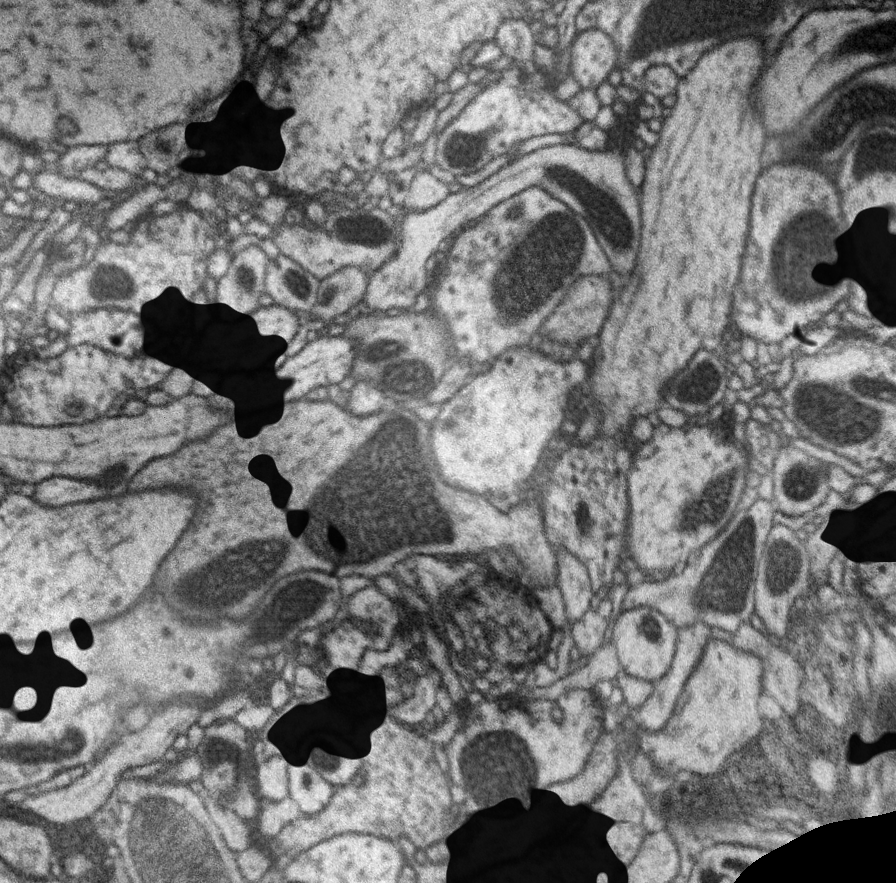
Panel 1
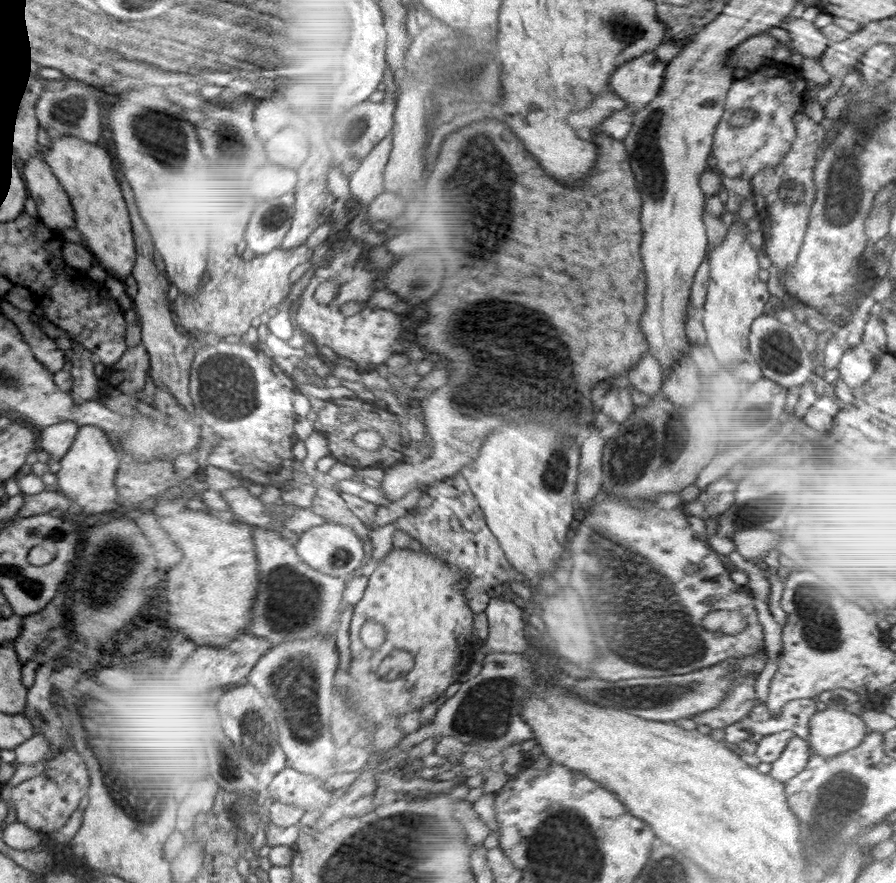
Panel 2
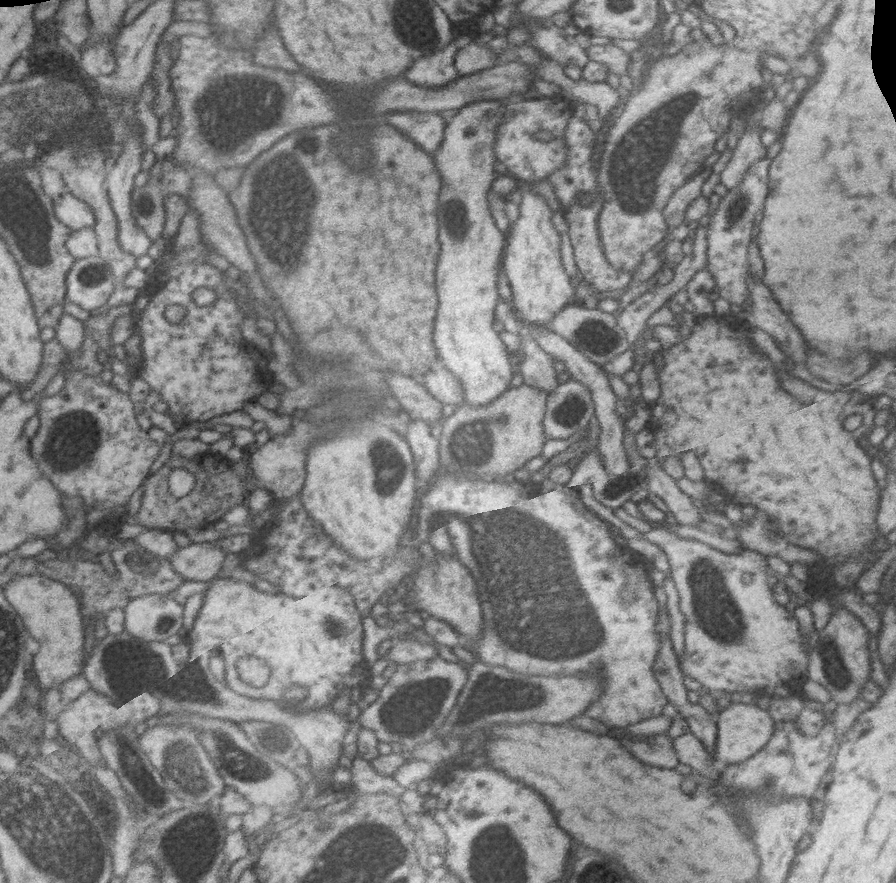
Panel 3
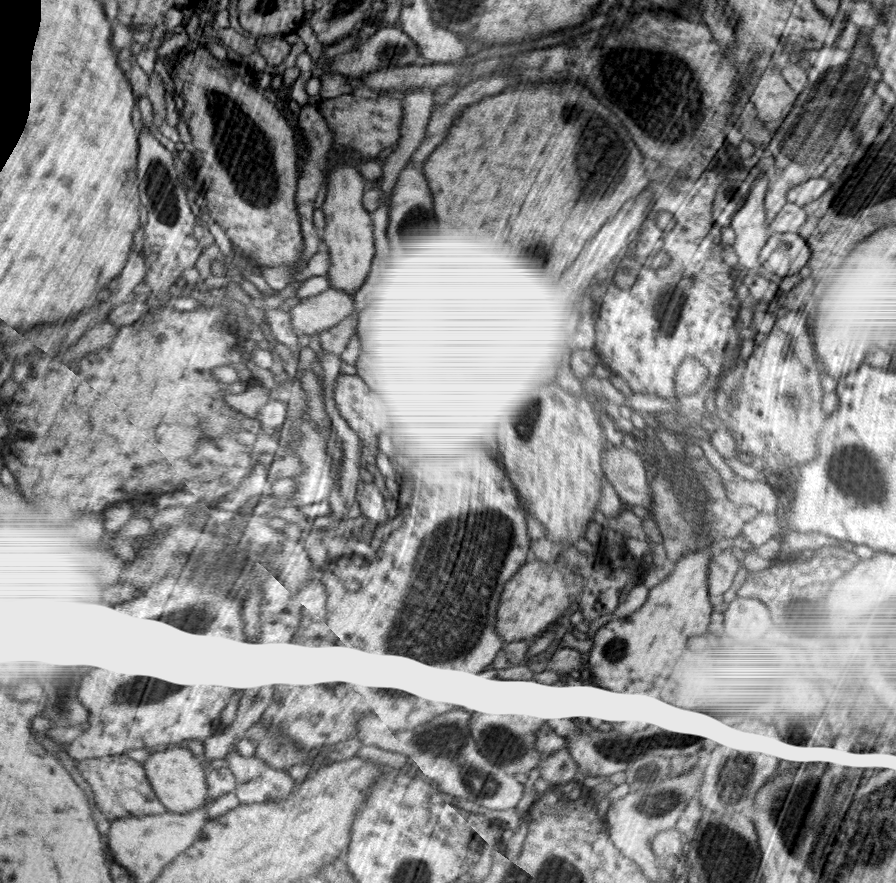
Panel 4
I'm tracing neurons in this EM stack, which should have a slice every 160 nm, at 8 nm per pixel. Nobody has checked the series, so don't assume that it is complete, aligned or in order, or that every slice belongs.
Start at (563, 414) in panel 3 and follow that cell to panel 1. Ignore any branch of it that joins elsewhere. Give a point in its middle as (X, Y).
(292, 287)

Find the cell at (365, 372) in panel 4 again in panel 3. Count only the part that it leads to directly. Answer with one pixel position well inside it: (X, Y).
(498, 440)

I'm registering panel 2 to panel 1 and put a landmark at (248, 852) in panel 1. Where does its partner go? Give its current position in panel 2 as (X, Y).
(247, 99)

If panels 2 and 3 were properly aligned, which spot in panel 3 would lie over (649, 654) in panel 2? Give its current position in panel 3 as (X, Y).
(556, 642)

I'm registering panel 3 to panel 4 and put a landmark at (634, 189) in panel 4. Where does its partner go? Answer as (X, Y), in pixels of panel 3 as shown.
(240, 219)

